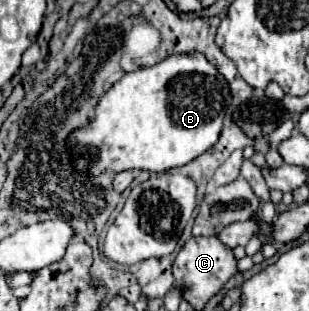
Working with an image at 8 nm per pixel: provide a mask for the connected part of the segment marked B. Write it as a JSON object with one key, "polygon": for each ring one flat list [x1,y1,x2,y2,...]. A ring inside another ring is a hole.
{"polygon":[[201,53,169,55,161,63,155,63,151,67,141,67,133,73,125,73,101,97,93,121,89,121,89,125,81,129,75,129,73,137,69,137,69,151,73,153,73,169,81,173,99,175,103,171,117,173,125,169,163,173,173,167,181,167,217,143,221,135,223,115,229,103,231,103,231,91,225,77,221,77,221,73]]}

